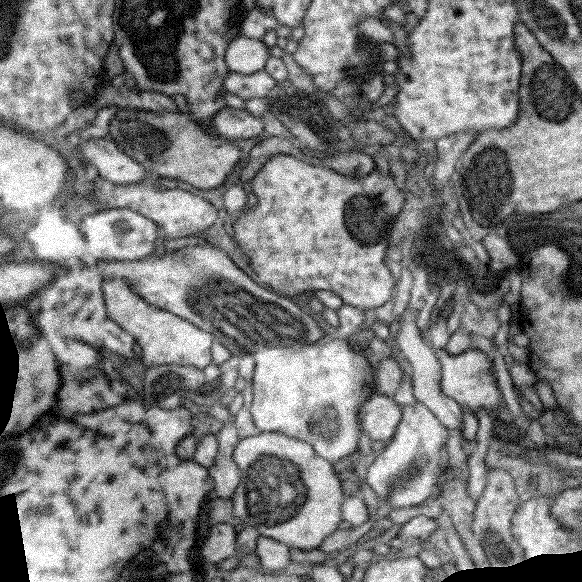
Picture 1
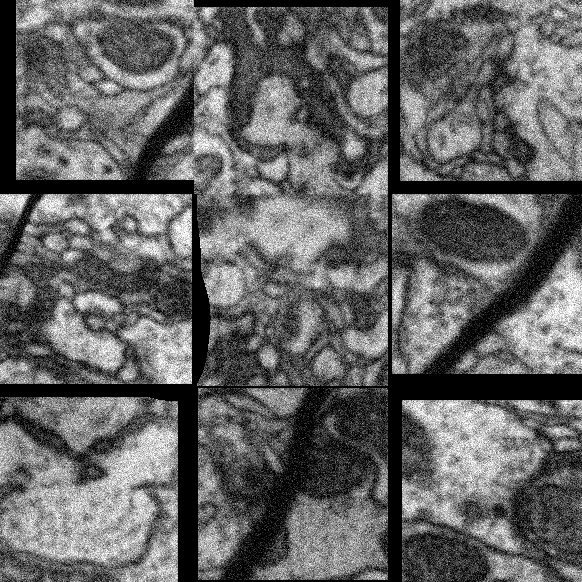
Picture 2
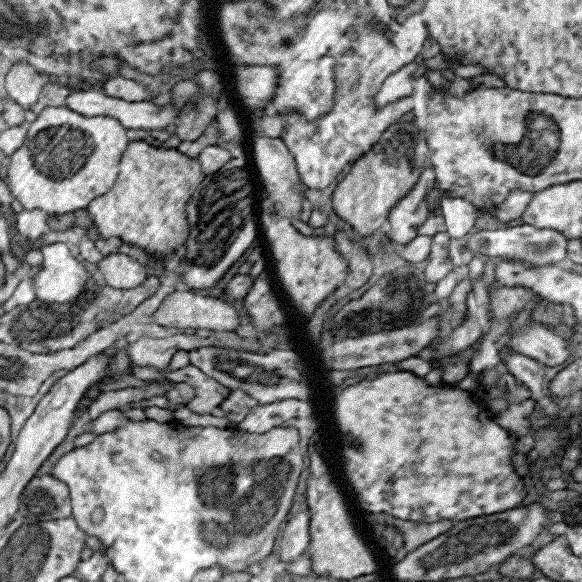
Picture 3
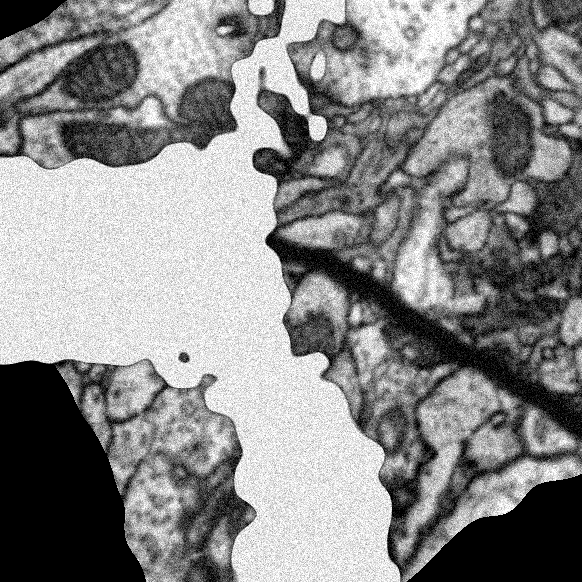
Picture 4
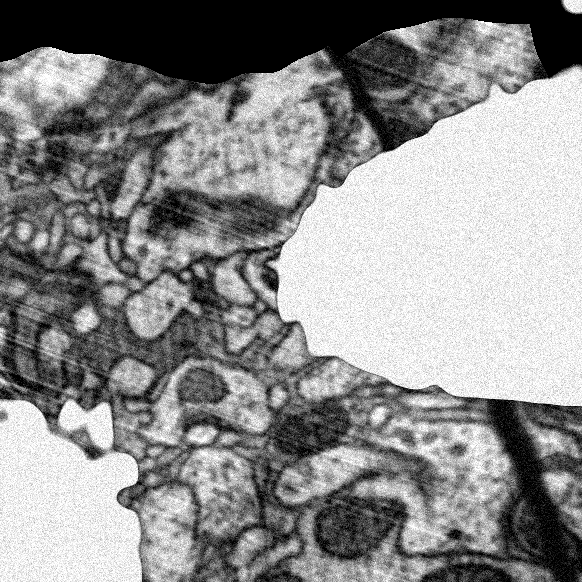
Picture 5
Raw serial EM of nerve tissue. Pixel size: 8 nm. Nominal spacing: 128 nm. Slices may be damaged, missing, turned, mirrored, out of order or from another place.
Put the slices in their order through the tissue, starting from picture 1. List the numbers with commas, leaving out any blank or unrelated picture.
1, 3, 4, 2, 5

